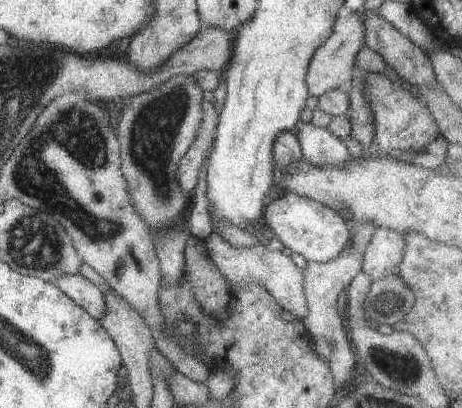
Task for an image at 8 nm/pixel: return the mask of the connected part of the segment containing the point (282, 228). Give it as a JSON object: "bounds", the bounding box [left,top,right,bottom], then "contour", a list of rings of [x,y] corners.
{"bounds":[264,192,352,263],"contour":[[[286,192],[280,198],[274,198],[266,210],[264,210],[264,220],[266,225],[274,231],[277,238],[284,247],[294,253],[298,253],[307,262],[326,263],[334,260],[350,247],[352,238],[352,226],[349,225],[338,212],[292,192]]]}

